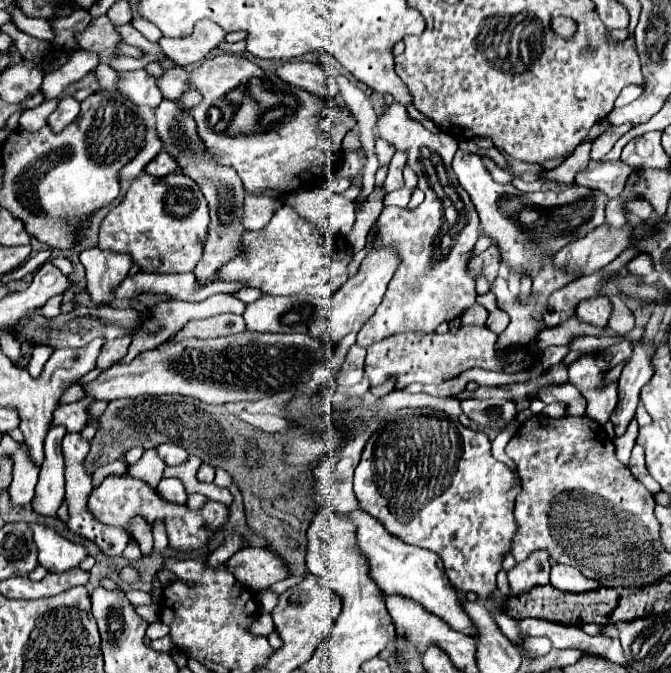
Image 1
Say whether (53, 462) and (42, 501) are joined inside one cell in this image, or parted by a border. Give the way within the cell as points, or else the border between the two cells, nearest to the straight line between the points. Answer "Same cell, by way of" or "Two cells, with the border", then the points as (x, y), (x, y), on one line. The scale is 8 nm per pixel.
Same cell, by way of (53, 495)

